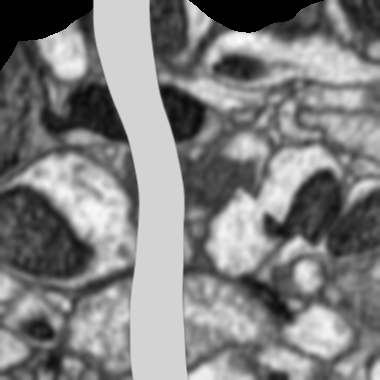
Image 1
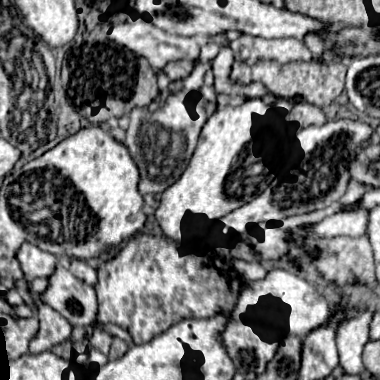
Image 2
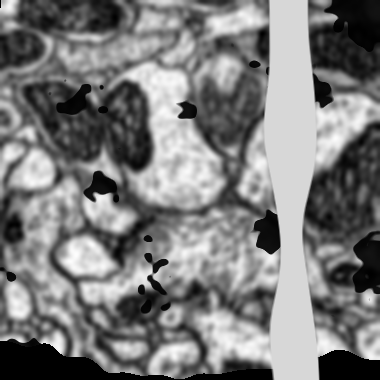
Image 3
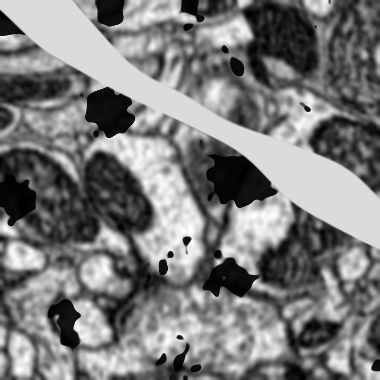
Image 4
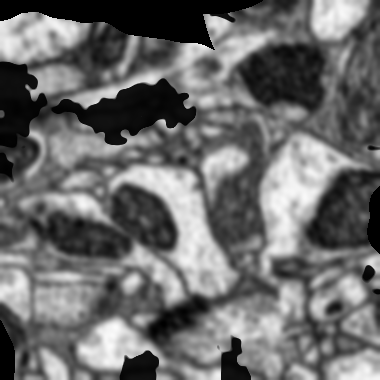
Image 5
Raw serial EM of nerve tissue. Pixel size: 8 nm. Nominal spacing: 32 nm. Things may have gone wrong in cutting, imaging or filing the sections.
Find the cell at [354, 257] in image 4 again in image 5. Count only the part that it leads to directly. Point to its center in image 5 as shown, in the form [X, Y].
[378, 263]

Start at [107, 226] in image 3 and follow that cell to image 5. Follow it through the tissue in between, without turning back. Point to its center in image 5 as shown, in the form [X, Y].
[133, 284]

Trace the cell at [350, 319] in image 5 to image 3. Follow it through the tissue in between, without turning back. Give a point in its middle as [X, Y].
[369, 297]

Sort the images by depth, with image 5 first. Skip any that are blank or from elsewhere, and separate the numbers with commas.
5, 2, 1, 4, 3

